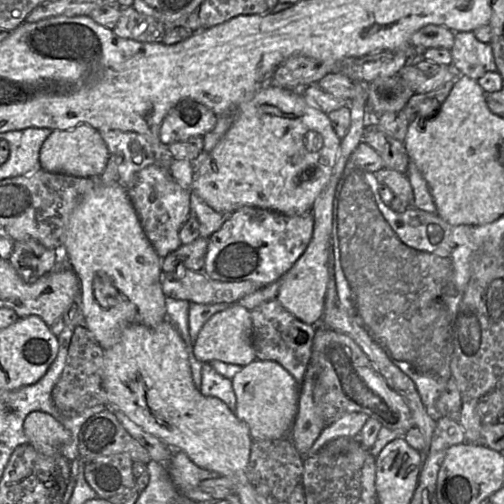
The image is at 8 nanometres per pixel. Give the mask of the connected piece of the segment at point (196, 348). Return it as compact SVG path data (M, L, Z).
M239 303L212 315L201 328L193 342L193 353L202 363L219 360L225 363L245 366L256 359L252 345L251 313Z

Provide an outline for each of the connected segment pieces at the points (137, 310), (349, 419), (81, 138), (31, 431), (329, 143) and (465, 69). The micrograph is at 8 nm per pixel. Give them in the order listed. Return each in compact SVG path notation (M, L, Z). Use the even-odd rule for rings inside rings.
M95 179L90 195L70 215L61 255L80 281L84 326L103 350L118 342L115 337L108 337L110 329L120 329L122 332L125 326L134 323L155 327L167 319L166 296L161 284L162 258L145 236L127 189L122 184L105 186ZM99 273L110 278L115 290L129 300L128 305L109 308L104 298L105 289L96 290L95 294L94 281Z
M356 412L342 416L327 425L310 449L310 454L321 451L329 442L340 437L358 438L362 427L368 420L368 415Z
M80 124L71 130L53 130L41 146L40 169L77 177L97 178L109 159L109 151L100 132L88 124Z
M42 411L29 413L23 423L23 430L31 444L39 453L52 456L70 438L70 433L53 416Z
M263 85L237 108L235 120L216 146L193 161L191 189L217 212L234 212L243 206L252 206L301 215L311 211L315 199L329 181L340 141L328 116L309 106L301 90Z
M471 31L454 32L454 45L450 53L451 66L475 81L487 72L497 71L491 46L480 42Z

